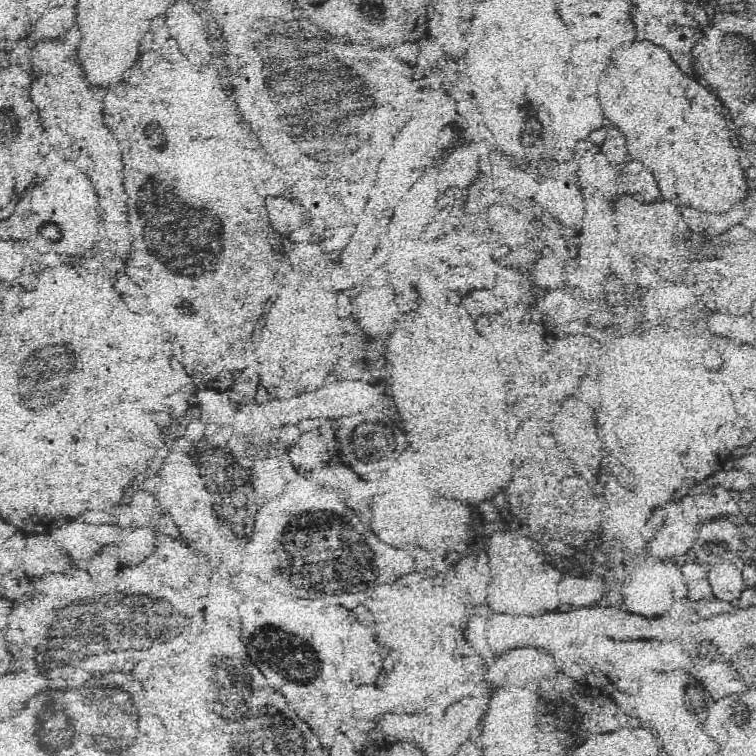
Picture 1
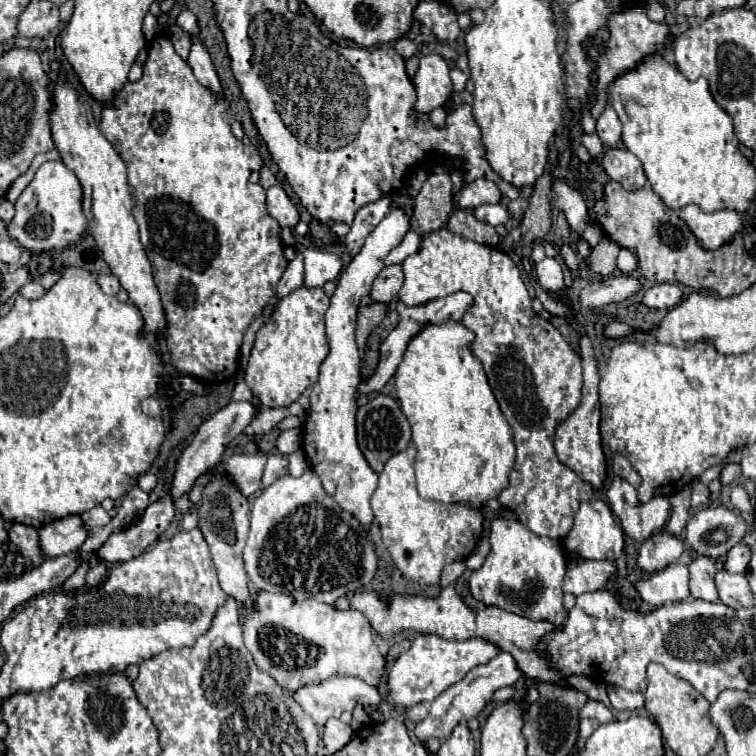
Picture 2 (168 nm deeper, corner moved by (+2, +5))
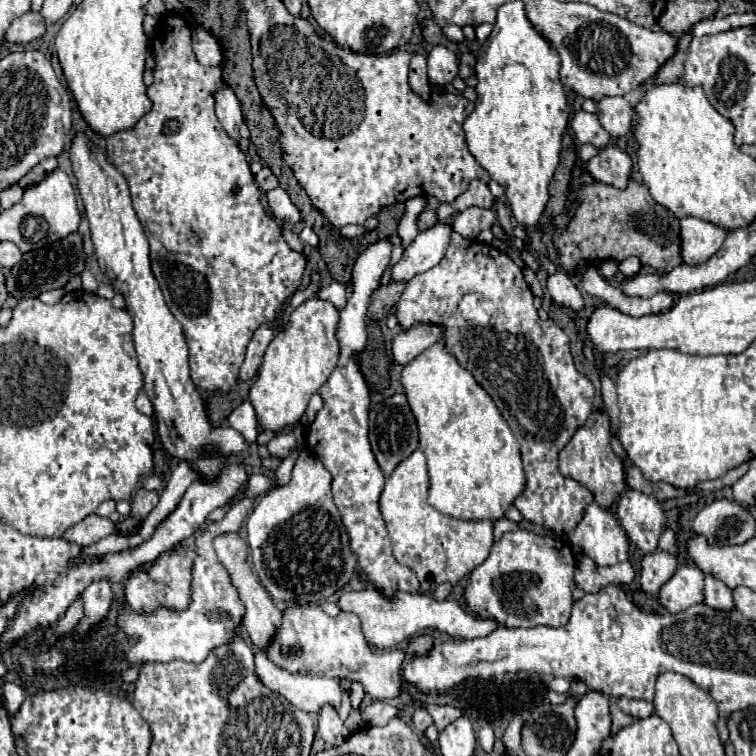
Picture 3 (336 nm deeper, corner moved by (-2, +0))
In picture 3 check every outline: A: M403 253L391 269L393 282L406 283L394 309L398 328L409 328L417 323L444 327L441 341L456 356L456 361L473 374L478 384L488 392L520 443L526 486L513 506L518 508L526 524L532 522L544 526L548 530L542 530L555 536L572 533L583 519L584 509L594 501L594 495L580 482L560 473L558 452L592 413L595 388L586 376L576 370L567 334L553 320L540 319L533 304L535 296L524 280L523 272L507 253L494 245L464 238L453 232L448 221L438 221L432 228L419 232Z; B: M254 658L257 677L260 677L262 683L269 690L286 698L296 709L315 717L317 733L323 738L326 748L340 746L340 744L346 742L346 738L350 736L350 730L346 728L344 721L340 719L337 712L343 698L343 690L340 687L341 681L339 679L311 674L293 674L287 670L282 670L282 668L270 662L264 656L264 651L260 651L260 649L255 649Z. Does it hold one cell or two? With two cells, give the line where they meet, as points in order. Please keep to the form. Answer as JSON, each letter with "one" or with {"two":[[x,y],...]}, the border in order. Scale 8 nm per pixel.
{"A":{"two":[[452,231],[447,248],[437,263],[429,269],[417,273],[406,283]]},"B":{"two":[[336,709],[327,704],[315,717]]}}

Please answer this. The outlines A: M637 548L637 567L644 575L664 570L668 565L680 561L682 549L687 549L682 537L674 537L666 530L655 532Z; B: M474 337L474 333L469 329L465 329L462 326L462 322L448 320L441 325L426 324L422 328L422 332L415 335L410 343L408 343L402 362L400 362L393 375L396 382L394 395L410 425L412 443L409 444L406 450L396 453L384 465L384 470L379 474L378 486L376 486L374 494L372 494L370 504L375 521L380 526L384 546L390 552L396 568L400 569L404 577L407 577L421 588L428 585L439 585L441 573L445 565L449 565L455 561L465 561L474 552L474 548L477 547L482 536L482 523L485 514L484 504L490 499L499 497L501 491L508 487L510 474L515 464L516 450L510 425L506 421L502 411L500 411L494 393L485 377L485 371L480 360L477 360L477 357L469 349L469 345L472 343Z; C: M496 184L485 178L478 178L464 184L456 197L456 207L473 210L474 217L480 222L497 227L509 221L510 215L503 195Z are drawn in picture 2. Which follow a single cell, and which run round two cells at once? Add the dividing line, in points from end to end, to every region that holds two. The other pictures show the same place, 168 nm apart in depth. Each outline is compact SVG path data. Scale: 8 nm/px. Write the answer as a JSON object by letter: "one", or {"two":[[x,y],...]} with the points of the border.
{"A":"one","B":{"two":[[412,443],[416,451],[413,463],[416,489],[422,497],[483,509]]},"C":{"two":[[501,202],[479,204],[473,210]]}}

